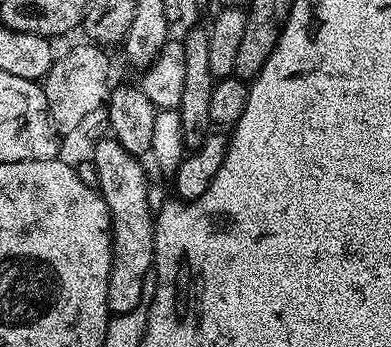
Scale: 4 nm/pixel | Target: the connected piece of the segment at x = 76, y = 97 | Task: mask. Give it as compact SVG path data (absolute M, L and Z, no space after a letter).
M84 43L67 51L65 56L60 55L43 80L54 128L63 136L95 134L106 127L109 119L109 60L102 47Z

